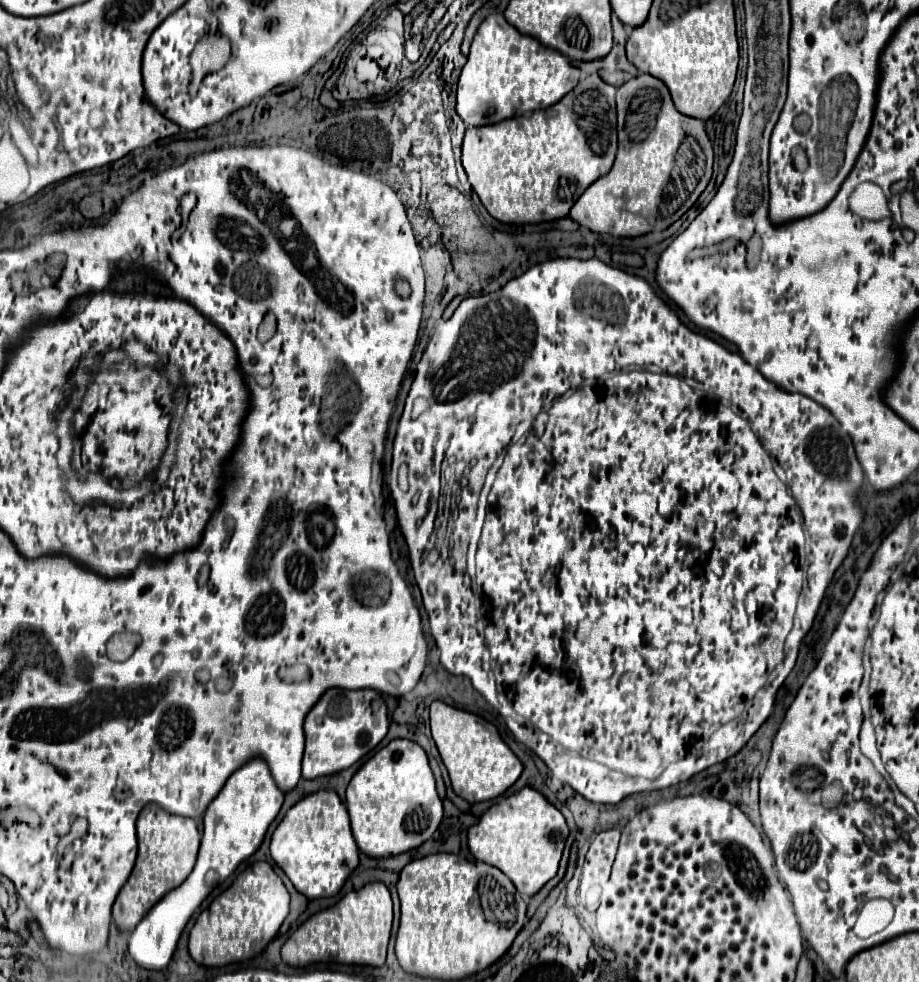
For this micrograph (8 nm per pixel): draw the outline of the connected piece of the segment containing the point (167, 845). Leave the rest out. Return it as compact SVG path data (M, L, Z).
M158 804L144 806L144 810L138 816L136 828L138 828L138 858L128 882L122 886L112 908L112 918L118 930L122 932L132 932L136 924L166 892L180 886L188 878L200 848L200 832L196 820L168 814Z

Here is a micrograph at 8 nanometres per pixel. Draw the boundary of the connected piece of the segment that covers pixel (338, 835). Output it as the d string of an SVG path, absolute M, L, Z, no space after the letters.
M320 790L296 802L274 830L270 854L294 888L310 900L338 894L350 872L358 866L358 846L350 832L348 810L338 794L334 790Z

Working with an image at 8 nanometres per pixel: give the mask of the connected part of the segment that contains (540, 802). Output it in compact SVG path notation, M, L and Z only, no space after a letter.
M522 788L502 798L468 830L468 846L474 858L502 870L524 896L536 894L556 876L566 838L568 826L564 816L534 788Z

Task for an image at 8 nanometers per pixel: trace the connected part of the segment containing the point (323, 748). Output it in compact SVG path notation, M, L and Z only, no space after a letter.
M328 690L306 716L306 750L302 776L306 780L336 774L372 752L388 732L386 704L374 690Z

